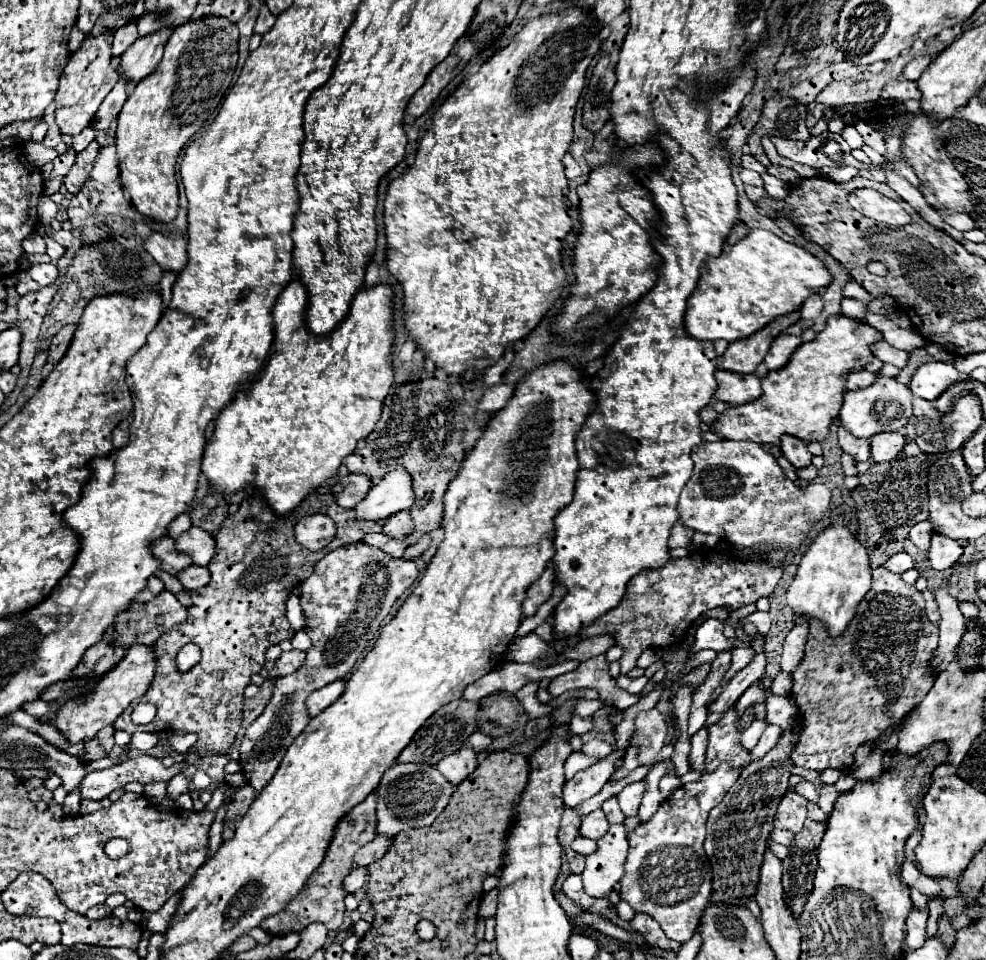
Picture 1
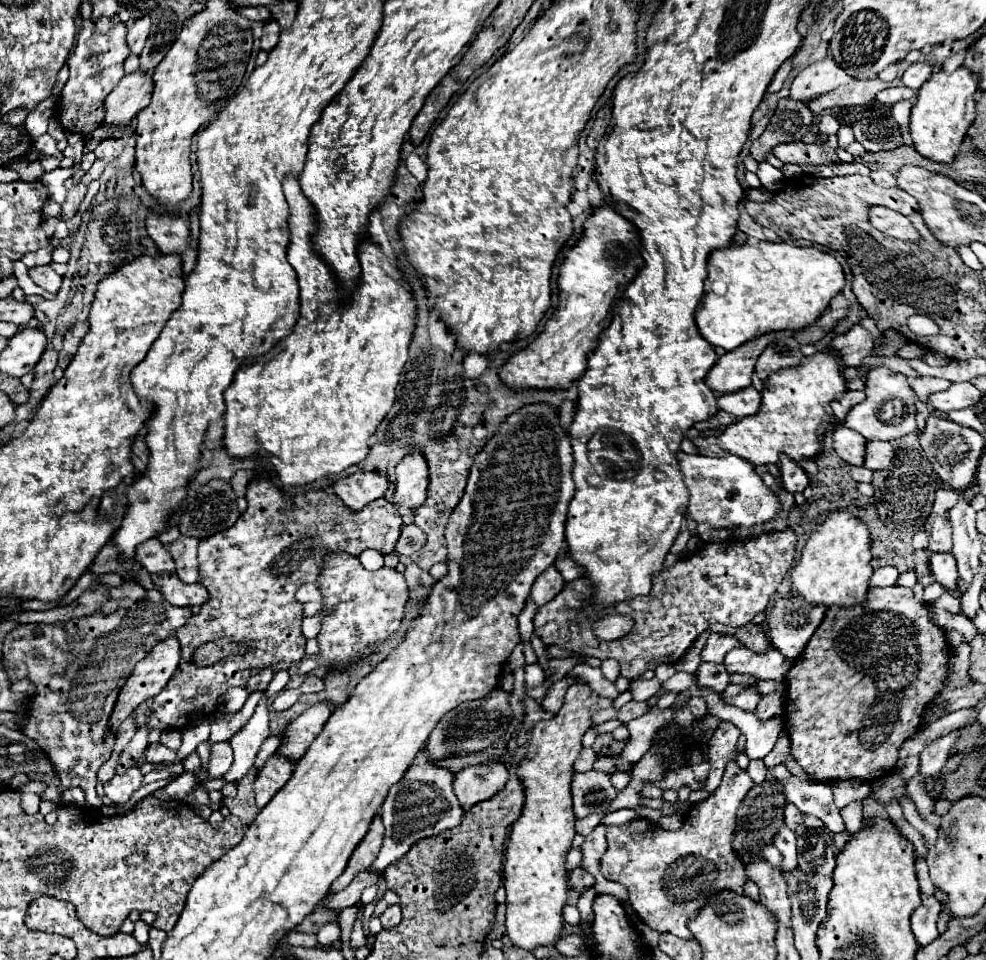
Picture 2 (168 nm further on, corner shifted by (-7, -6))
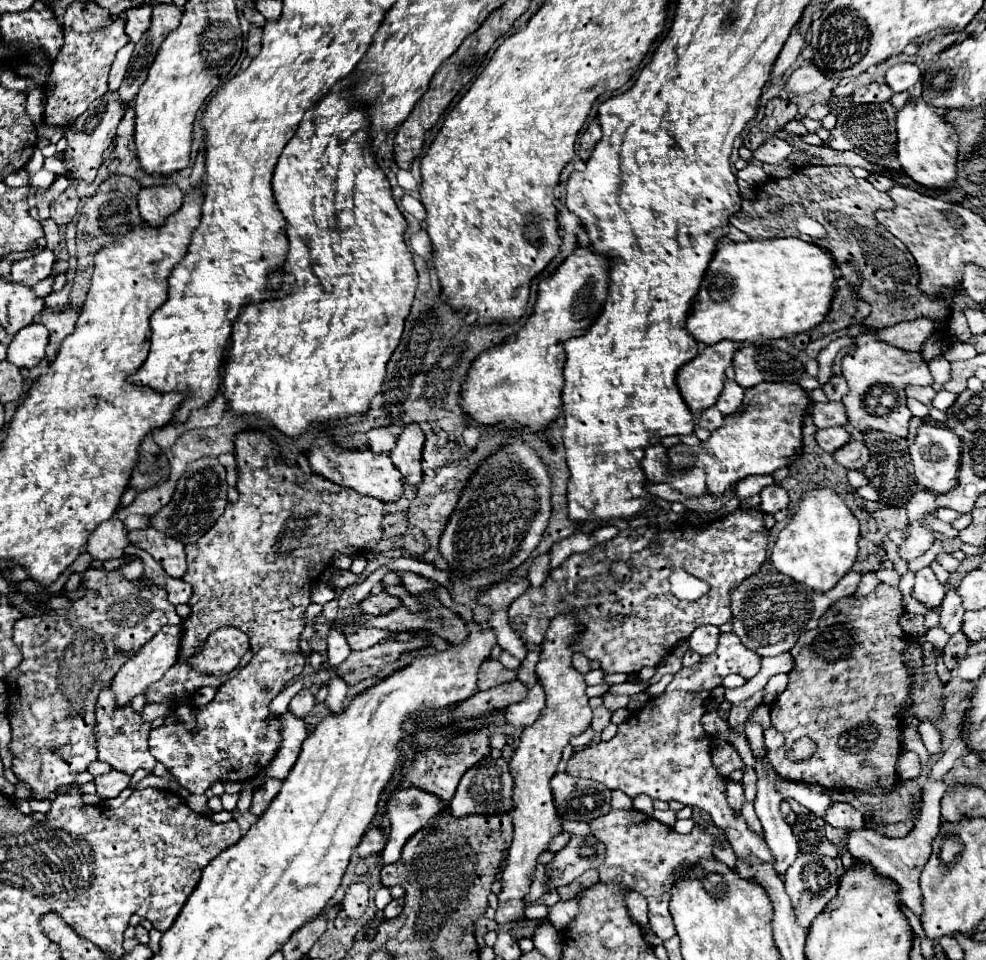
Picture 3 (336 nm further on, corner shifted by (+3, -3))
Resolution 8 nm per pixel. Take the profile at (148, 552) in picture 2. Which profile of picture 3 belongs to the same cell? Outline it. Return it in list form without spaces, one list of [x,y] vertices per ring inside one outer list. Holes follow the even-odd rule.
[[[109,519],[103,521],[93,535],[89,537],[87,543],[87,553],[93,559],[113,559],[113,557],[123,557],[125,547],[129,547],[129,537],[127,537],[127,527],[119,519]]]

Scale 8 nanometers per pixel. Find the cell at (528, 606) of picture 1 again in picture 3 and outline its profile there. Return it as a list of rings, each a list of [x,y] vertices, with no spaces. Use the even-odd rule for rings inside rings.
[[[547,553],[545,555],[539,555],[533,563],[531,563],[531,567],[529,567],[529,581],[531,581],[531,587],[543,587],[543,583],[545,583],[545,579],[549,577],[549,573],[551,573],[551,567],[549,567],[549,557],[547,557]]]

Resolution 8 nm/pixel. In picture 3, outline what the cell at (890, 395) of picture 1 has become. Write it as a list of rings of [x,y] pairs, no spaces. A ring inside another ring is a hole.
[[[865,329],[857,333],[857,349],[843,357],[841,369],[849,383],[849,393],[843,397],[849,423],[861,433],[883,431],[897,437],[907,437],[907,425],[911,411],[905,405],[905,385],[931,385],[933,375],[929,373],[927,361],[921,353],[909,353],[873,337],[873,331]]]

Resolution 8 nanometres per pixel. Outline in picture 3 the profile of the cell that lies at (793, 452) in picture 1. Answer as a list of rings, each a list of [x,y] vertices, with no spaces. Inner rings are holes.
[[[773,483],[773,487],[765,487],[765,491],[761,491],[761,511],[777,513],[787,505],[789,505],[789,493],[779,483]]]

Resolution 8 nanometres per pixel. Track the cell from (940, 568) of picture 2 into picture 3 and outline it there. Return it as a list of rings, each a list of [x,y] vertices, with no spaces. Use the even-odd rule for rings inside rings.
[[[923,567],[915,573],[917,581],[913,587],[913,595],[929,607],[937,607],[945,597],[945,585],[941,585],[931,567]]]

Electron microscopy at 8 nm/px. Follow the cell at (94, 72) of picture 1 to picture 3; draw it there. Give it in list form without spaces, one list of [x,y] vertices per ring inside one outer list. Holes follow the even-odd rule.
[[[75,1],[67,7],[63,19],[63,35],[65,43],[45,83],[45,123],[69,127],[93,99],[109,91],[107,75],[111,63],[115,59],[115,53],[129,41],[129,37],[125,35],[125,21],[111,19],[109,11],[103,11],[93,1]]]

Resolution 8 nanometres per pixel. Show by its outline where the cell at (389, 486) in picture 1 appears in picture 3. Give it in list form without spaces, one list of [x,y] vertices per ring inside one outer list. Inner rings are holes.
[[[409,425],[397,439],[395,449],[391,451],[393,465],[401,471],[405,485],[417,489],[421,481],[421,449],[425,435],[417,425]]]

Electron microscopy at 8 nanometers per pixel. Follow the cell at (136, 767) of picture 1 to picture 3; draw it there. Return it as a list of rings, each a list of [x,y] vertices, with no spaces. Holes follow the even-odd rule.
[[[109,771],[105,775],[95,777],[95,785],[97,785],[97,795],[101,795],[103,799],[111,799],[117,797],[127,785],[129,785],[129,775],[121,773],[121,771]]]

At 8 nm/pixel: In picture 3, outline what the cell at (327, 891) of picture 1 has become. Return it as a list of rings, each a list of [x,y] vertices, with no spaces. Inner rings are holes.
[[[371,827],[371,829],[367,829],[367,833],[361,839],[361,843],[357,847],[357,855],[359,857],[375,855],[375,853],[379,853],[385,847],[385,841],[387,841],[385,831],[379,829],[379,827]]]

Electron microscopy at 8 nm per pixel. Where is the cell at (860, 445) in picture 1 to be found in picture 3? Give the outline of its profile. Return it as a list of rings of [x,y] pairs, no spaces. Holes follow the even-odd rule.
[[[825,427],[825,429],[819,429],[817,431],[815,439],[817,439],[817,445],[825,453],[833,455],[837,449],[841,449],[845,443],[851,441],[851,435],[847,433],[845,427]]]

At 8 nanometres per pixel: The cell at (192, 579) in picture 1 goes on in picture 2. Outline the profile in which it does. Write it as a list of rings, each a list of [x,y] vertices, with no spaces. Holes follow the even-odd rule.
[[[151,574],[153,584],[157,586],[157,590],[163,594],[163,598],[169,604],[175,606],[201,606],[207,602],[209,594],[203,586],[195,584],[185,584],[179,582],[179,578],[175,578],[175,574]]]

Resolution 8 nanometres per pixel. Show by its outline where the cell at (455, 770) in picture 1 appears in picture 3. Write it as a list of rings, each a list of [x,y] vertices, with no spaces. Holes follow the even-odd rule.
[[[503,757],[493,759],[493,761],[481,761],[477,765],[473,765],[461,777],[457,791],[455,791],[453,799],[449,801],[449,809],[455,817],[463,817],[463,815],[469,815],[469,813],[493,815],[493,813],[511,811],[513,809],[511,789],[513,789],[513,777],[509,775],[509,767],[507,767],[507,761]],[[485,793],[489,793],[489,795],[485,795]]]

